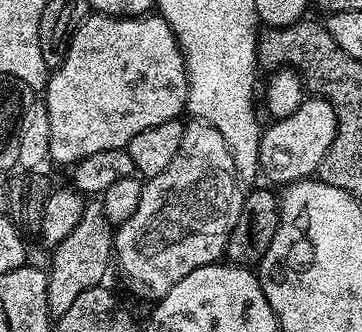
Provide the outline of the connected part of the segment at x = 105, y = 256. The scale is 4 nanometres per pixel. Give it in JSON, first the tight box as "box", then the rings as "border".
{"box":[47,200,114,316],"border":[[[92,200],[85,205],[76,227],[55,247],[52,266],[49,267],[47,284],[48,310],[59,316],[70,309],[70,305],[87,289],[101,285],[108,262],[114,258],[114,223],[104,211],[103,201]]]}

